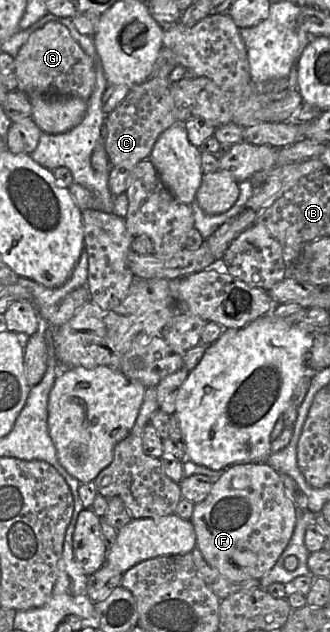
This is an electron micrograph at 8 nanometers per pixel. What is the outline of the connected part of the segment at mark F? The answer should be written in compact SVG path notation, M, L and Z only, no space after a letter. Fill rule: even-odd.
M234 464L223 471L221 476L215 481L208 496L202 502L195 505L190 521L196 534L196 547L200 550L207 563L228 580L241 583L249 579L260 580L274 567L293 535L297 523L297 507L283 484L282 476L269 464Z

